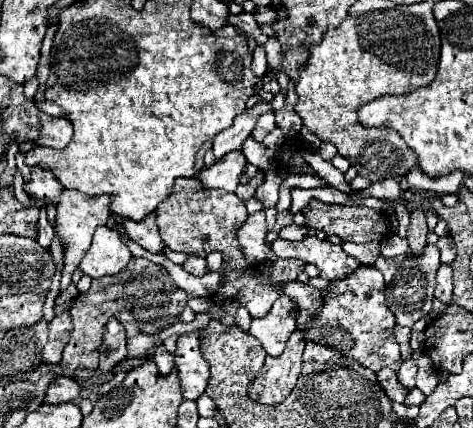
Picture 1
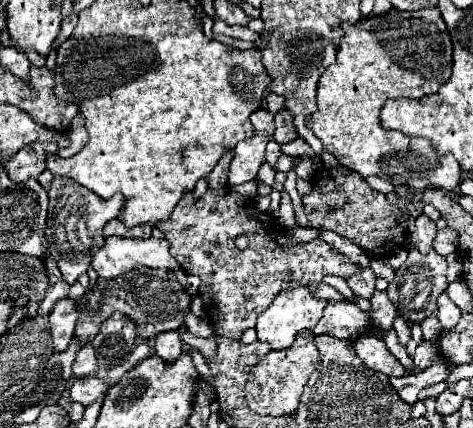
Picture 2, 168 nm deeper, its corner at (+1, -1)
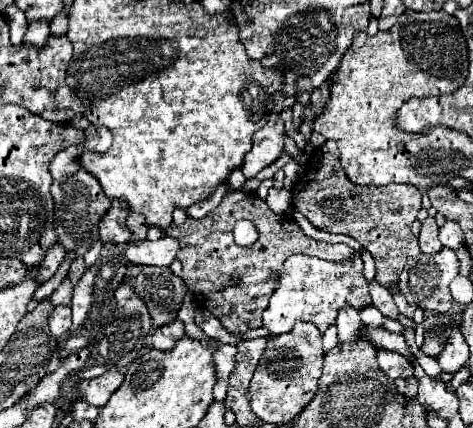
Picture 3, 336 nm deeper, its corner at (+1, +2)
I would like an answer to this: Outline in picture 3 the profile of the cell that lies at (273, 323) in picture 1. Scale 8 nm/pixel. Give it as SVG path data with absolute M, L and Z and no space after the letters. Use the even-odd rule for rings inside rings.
M359 253L342 263L330 263L312 257L290 257L278 279L278 287L270 297L270 305L264 311L262 323L270 335L284 335L296 325L296 321L310 321L322 333L330 323L336 321L336 313L342 305L352 305L356 309L370 305L368 281L364 279L363 261Z

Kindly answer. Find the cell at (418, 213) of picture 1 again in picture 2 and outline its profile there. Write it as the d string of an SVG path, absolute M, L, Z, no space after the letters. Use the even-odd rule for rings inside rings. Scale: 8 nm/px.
M426 214L416 218L416 230L412 234L412 242L414 242L416 250L420 250L422 254L428 254L432 248L434 236L436 236L436 224Z

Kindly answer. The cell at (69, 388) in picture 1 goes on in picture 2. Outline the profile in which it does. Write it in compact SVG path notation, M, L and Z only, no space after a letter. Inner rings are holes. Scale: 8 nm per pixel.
M84 376L84 378L78 378L76 384L72 384L70 398L74 402L80 402L82 406L90 406L100 396L104 396L108 392L108 388L110 388L110 384L106 380L100 380L96 376Z

